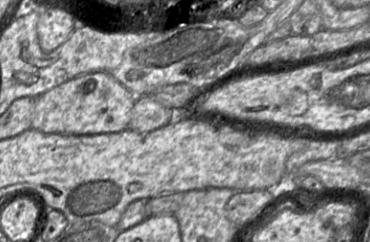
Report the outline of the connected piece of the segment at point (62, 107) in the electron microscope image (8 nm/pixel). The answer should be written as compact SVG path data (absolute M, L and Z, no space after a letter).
M96 71L72 78L35 98L31 128L43 133L90 135L125 130L135 95L109 72Z

